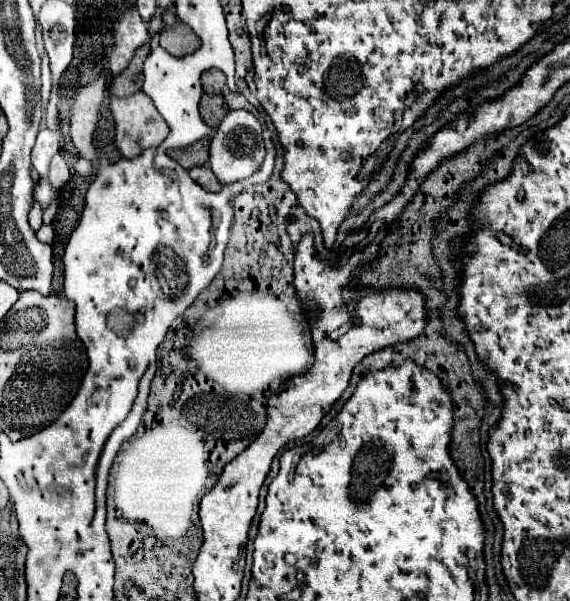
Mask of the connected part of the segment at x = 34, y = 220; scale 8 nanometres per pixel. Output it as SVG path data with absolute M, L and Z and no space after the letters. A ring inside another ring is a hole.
M34 198L34 204L32 204L32 210L30 210L30 214L28 214L28 220L30 220L30 226L32 226L34 230L38 230L38 228L42 226L42 206L38 204L36 198Z

